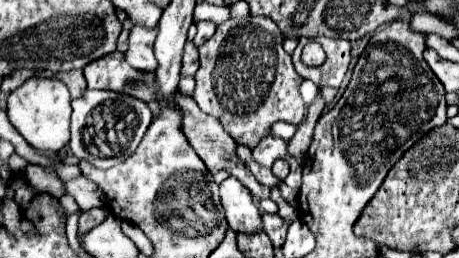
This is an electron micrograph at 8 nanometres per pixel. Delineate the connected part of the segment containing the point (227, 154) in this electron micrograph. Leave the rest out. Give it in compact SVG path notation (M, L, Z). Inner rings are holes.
M176 95L176 103L182 107L184 111L184 121L182 121L182 129L184 129L184 135L188 137L188 141L192 143L194 151L198 153L198 157L204 161L204 165L208 167L210 173L216 173L220 169L226 169L230 175L234 175L238 181L242 181L242 185L246 189L250 189L252 197L254 199L268 199L270 197L270 187L266 185L260 185L256 181L256 177L250 173L250 169L246 169L244 165L238 163L238 155L236 155L236 141L232 137L228 137L228 133L224 133L220 121L214 121L214 117L208 117L206 113L202 113L198 109L198 105L194 103L192 97L182 97L182 95Z

